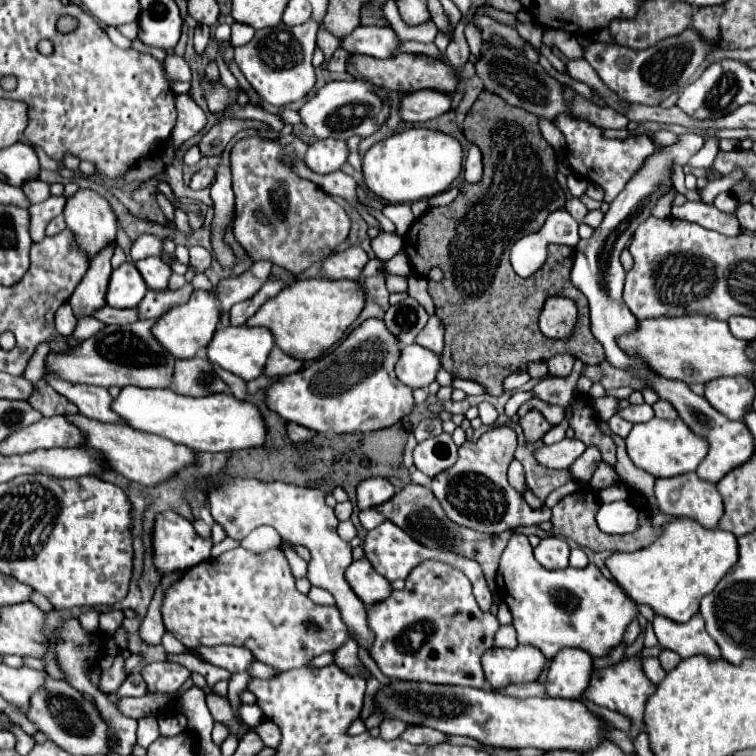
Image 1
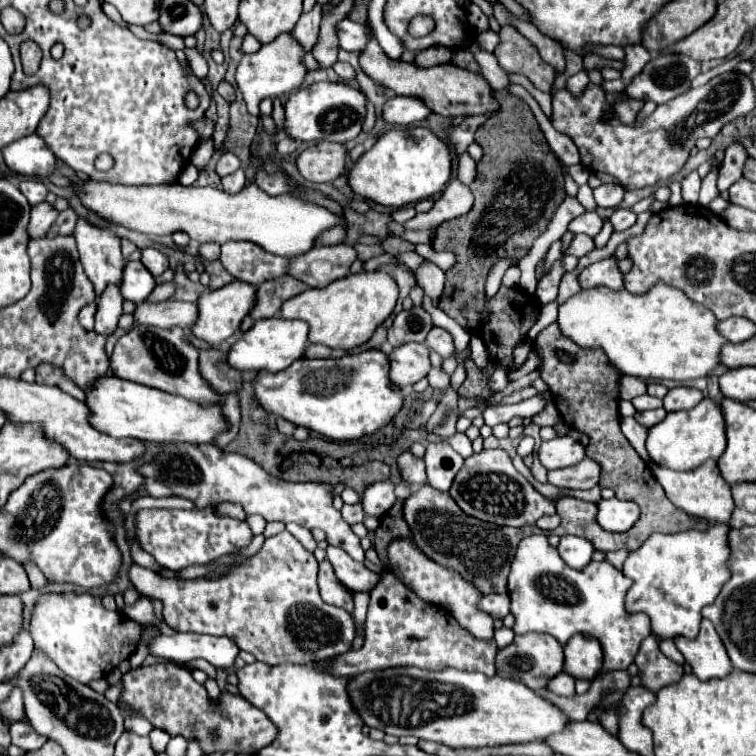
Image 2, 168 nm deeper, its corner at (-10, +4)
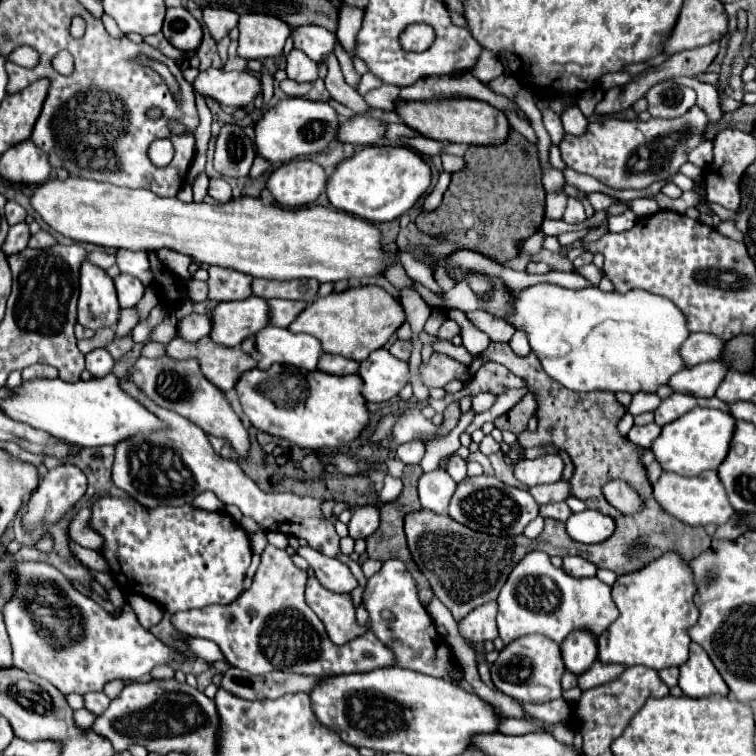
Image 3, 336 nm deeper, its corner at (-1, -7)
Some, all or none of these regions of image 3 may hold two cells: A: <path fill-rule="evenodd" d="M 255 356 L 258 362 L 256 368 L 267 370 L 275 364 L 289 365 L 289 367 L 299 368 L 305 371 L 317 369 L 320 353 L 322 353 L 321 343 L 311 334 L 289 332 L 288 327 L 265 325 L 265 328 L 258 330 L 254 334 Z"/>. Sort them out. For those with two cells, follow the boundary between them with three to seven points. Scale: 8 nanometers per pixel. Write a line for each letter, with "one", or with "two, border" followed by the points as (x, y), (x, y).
A: one

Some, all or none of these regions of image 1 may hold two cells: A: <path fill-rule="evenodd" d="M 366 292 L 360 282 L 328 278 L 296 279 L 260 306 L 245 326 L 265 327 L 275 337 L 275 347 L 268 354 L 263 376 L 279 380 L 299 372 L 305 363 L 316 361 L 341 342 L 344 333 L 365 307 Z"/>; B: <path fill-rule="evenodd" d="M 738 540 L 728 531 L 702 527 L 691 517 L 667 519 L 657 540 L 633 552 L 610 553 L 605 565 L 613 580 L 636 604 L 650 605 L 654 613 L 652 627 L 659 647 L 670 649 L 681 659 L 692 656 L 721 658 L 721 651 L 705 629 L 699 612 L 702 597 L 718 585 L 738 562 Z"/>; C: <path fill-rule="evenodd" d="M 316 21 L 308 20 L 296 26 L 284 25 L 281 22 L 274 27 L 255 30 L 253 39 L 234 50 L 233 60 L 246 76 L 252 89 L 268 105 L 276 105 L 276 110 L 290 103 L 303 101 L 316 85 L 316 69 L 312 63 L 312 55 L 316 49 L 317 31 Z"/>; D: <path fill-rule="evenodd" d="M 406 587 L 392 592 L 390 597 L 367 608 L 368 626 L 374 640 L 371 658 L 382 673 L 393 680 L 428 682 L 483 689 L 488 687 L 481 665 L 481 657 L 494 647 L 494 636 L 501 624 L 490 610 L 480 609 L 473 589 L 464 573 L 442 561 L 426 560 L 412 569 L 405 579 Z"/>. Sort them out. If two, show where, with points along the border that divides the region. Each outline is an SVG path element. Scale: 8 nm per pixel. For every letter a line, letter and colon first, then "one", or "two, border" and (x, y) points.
A: two, border (275, 346), (290, 356), (304, 363)
B: two, border (698, 612), (683, 623), (667, 619), (662, 615), (656, 615)
C: one
D: one

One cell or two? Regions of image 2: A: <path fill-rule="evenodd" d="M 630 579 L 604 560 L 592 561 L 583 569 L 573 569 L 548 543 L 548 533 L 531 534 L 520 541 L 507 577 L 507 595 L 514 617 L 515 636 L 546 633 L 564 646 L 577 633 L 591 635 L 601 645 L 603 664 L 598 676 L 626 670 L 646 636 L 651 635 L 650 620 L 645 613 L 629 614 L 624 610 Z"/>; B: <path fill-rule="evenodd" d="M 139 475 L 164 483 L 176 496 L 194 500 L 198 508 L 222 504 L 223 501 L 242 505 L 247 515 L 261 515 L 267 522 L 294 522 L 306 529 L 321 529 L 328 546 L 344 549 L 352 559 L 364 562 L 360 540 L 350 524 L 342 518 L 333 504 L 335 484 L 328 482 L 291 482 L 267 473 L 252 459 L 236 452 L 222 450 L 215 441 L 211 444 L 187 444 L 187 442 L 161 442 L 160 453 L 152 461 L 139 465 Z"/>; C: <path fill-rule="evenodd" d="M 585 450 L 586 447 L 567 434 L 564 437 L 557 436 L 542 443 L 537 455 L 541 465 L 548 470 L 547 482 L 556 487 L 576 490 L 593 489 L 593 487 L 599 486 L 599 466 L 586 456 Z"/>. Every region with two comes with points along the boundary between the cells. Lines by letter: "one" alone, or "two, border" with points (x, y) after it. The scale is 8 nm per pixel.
A: one
B: one
C: two, border (587, 456), (584, 456), (577, 463), (569, 467), (553, 468), (548, 471)

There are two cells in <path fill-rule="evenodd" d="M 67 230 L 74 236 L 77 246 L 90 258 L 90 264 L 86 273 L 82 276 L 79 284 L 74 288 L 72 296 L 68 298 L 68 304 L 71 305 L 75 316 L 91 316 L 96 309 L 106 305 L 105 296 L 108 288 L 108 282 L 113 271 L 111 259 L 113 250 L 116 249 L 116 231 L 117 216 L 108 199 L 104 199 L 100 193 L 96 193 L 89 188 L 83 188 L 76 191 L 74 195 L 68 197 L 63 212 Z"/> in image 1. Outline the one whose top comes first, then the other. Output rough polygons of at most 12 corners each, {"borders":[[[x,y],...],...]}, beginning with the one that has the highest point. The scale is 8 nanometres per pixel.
{"borders":[[[89,188],[68,197],[67,230],[89,258],[116,240],[117,216]],[[112,241],[90,259],[68,298],[77,318],[106,305]]]}

